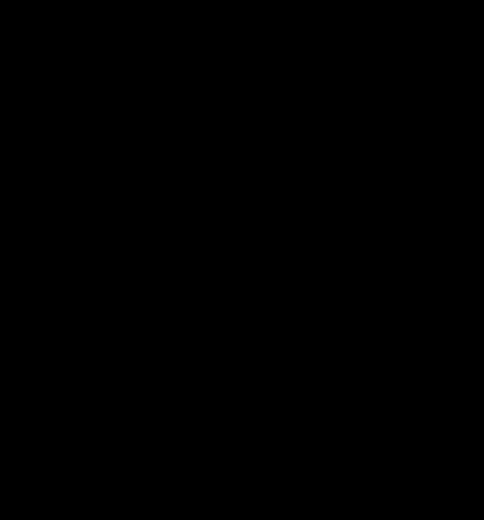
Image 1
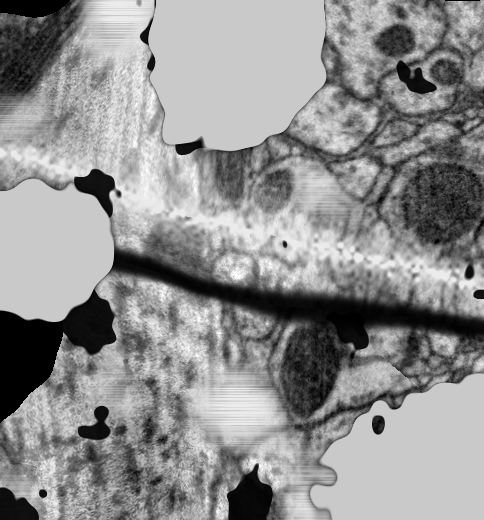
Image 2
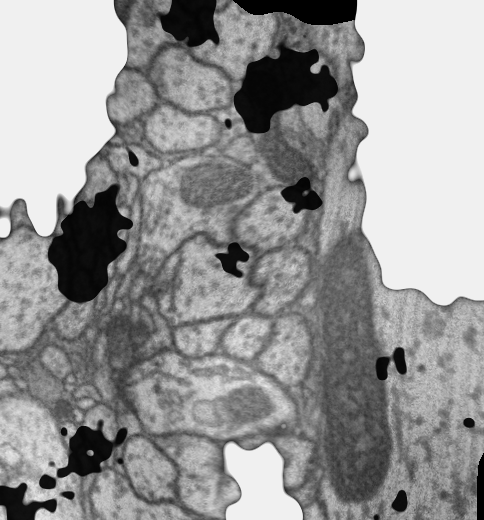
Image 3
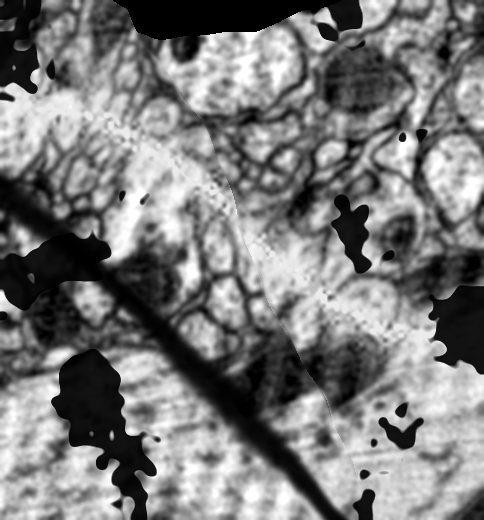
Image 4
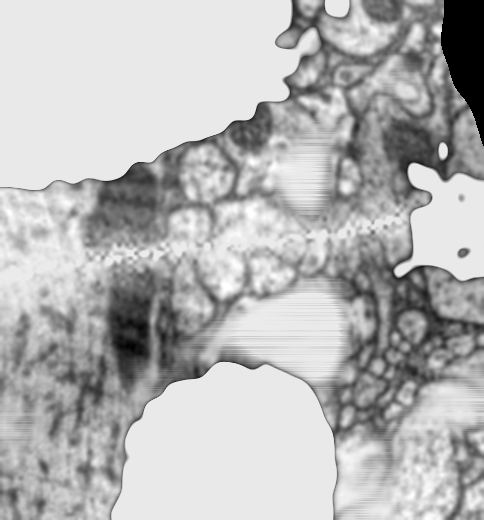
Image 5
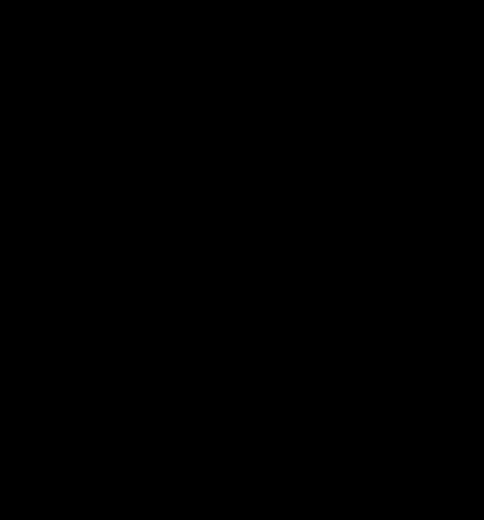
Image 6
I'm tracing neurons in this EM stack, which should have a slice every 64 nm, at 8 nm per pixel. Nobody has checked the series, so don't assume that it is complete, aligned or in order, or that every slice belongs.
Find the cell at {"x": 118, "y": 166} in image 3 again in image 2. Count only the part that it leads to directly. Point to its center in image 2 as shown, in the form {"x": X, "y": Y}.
{"x": 357, "y": 174}

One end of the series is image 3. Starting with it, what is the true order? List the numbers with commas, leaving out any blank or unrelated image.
3, 5, 4, 2

